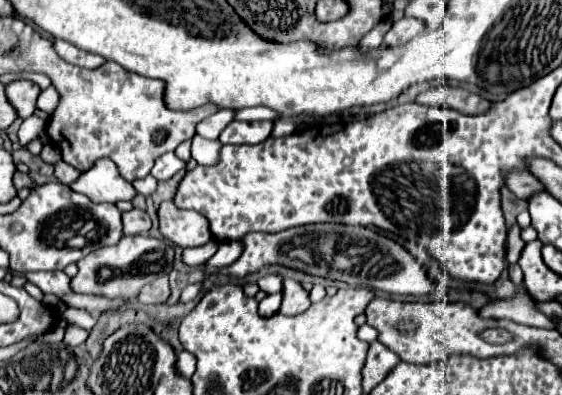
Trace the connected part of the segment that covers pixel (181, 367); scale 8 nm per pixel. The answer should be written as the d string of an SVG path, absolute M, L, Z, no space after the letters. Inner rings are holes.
M181 351L181 353L177 355L175 371L177 371L181 377L191 379L191 375L195 373L195 357L193 357L189 351Z

